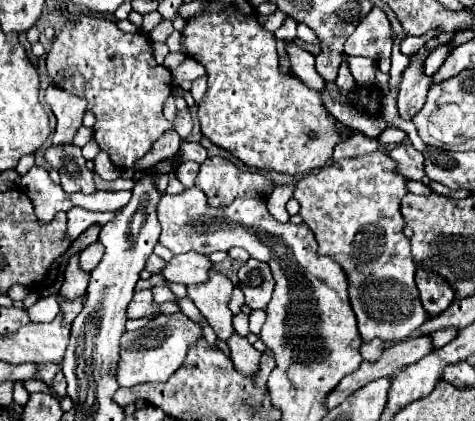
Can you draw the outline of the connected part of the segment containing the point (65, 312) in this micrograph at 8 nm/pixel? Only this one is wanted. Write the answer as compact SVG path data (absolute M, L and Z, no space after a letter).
M58 295L58 303L60 303L60 313L62 313L62 325L70 325L74 321L74 317L82 311L84 305L84 297L82 299L74 299L74 301L66 301Z

